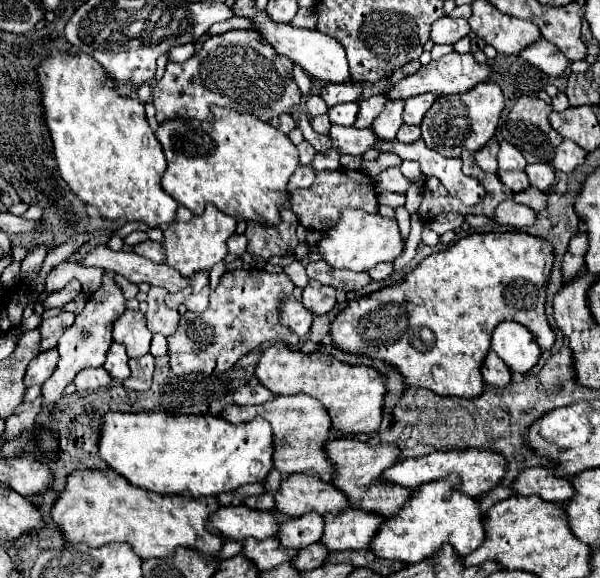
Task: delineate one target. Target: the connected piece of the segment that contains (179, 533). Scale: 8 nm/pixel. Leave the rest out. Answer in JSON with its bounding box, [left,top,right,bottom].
[51,470,223,560]

